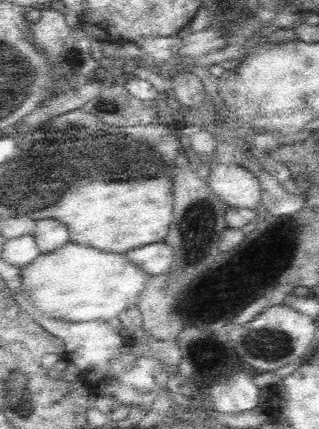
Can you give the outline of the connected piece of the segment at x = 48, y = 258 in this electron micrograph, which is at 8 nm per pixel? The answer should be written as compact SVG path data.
M73 242L55 252L37 256L31 264L19 270L19 278L23 292L37 312L67 322L109 322L111 318L119 318L125 308L139 304L139 294L149 282L143 268L129 262L125 254L101 252L99 248L87 248Z

